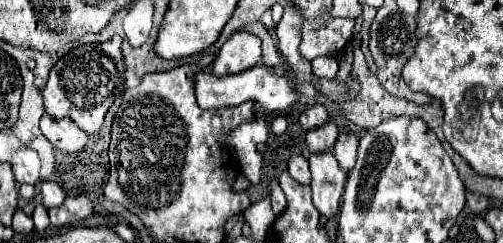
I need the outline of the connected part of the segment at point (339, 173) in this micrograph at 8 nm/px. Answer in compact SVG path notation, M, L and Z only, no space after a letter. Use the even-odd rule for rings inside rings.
M332 152L326 154L312 154L308 158L310 172L312 172L312 196L314 206L324 218L332 218L338 212L340 196L346 184L346 172L338 168Z

